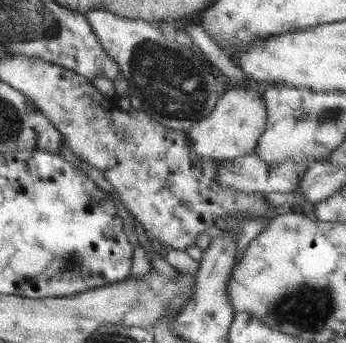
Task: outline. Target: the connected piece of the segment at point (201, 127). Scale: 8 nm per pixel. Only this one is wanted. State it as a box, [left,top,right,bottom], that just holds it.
[184,85,267,160]

